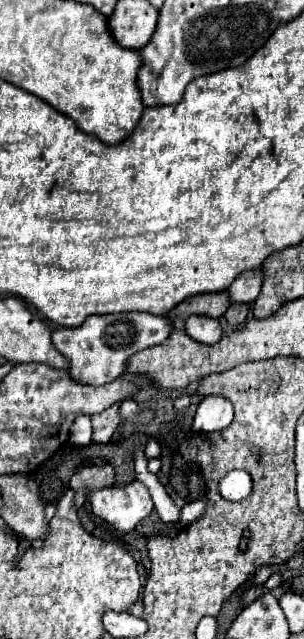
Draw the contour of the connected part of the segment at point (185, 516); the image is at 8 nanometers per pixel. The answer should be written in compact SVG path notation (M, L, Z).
M200 498L200 500L196 500L196 502L184 504L184 506L180 508L180 524L186 526L186 524L194 522L194 520L204 512L204 508L206 508L206 498Z

